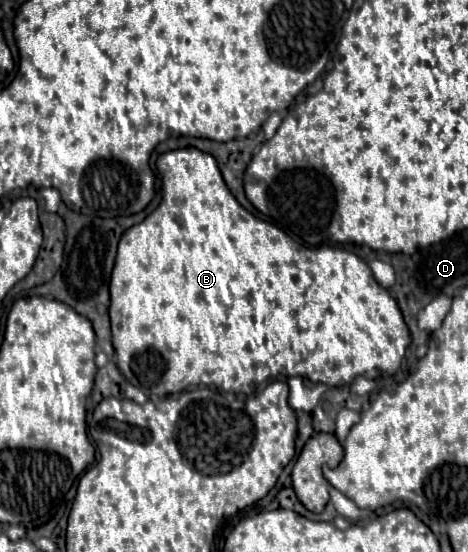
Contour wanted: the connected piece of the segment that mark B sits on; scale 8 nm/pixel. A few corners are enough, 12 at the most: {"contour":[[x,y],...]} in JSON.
{"contour":[[157,158],[111,272],[149,398],[399,370],[397,302],[343,248]]}

